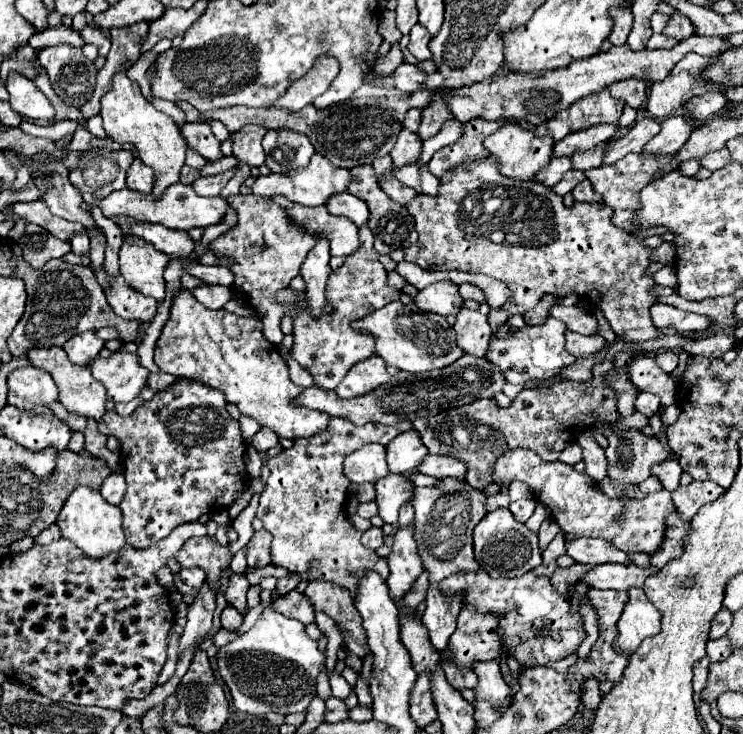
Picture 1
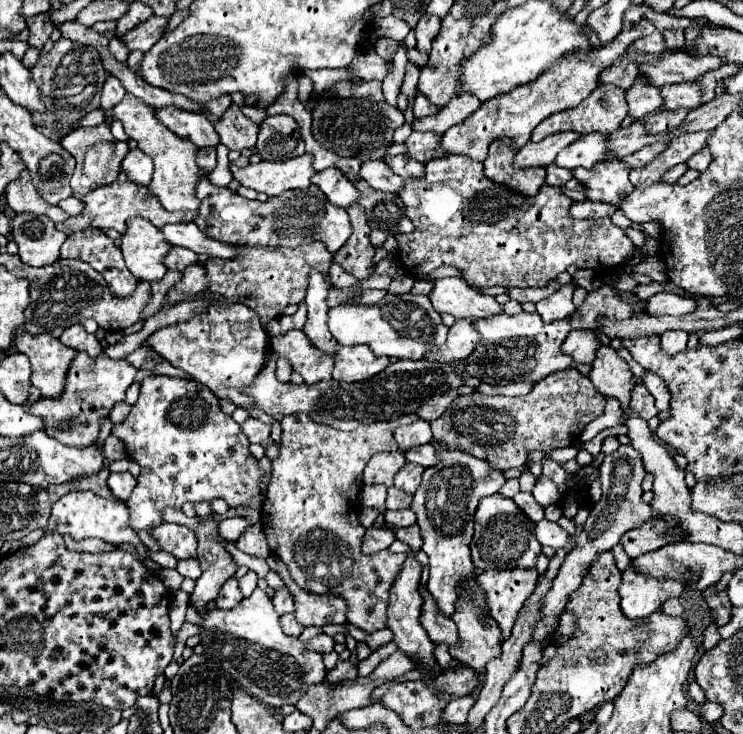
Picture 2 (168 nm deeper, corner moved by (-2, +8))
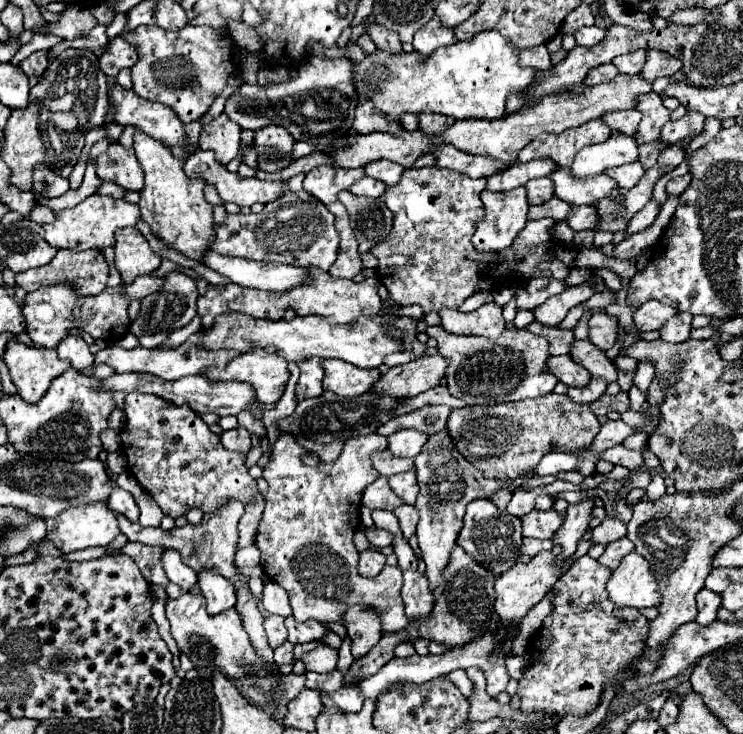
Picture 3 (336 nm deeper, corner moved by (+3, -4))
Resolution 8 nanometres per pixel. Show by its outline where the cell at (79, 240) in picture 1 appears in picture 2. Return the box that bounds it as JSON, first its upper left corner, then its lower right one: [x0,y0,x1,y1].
[56,174,198,236]

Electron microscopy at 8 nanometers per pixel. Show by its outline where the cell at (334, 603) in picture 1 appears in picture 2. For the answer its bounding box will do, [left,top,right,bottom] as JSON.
[267,554,346,626]

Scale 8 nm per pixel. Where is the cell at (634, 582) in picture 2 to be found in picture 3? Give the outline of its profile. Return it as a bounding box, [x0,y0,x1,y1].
[607,552,661,610]

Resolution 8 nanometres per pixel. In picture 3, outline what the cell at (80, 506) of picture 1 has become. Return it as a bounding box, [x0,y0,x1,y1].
[45,502,119,554]

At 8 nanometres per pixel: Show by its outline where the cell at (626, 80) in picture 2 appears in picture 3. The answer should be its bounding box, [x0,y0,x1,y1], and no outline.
[585,64,617,86]

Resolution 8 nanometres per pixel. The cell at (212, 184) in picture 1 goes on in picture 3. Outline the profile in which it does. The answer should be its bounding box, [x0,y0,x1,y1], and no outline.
[213,174,339,270]

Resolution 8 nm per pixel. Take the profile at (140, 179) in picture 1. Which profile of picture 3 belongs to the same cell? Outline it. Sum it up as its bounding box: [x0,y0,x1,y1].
[97,142,143,190]

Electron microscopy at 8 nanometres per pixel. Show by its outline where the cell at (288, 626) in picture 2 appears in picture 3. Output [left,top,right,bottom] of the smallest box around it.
[275,642,295,666]

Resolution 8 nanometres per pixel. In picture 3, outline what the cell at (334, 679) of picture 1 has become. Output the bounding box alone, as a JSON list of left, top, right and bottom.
[301,644,339,674]

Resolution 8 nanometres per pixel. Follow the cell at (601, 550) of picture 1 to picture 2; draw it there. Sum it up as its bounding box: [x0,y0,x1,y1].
[536,520,578,548]

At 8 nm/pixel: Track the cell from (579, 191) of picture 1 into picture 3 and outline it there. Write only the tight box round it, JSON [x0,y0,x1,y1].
[527,196,571,222]

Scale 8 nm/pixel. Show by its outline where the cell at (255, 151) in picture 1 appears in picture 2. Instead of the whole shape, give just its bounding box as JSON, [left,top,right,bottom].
[214,106,260,150]

